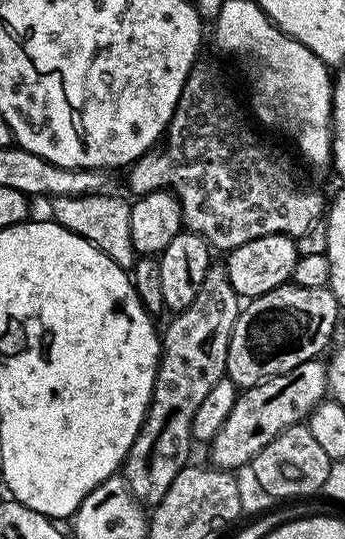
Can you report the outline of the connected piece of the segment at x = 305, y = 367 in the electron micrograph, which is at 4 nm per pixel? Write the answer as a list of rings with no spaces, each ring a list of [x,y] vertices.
[[[319,360],[297,364],[297,368],[281,372],[281,376],[273,376],[255,386],[246,387],[236,397],[233,412],[229,412],[225,424],[221,424],[215,439],[209,444],[210,465],[232,472],[238,471],[238,466],[246,467],[257,456],[257,452],[261,452],[261,448],[265,448],[265,444],[269,444],[281,432],[290,426],[306,423],[328,394],[327,367]]]

